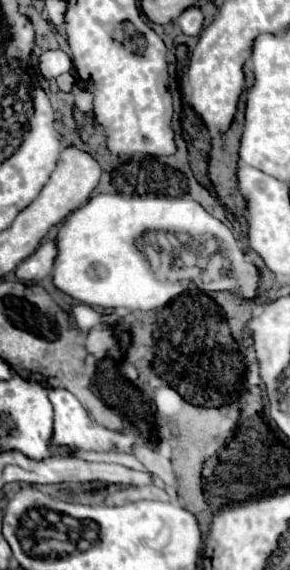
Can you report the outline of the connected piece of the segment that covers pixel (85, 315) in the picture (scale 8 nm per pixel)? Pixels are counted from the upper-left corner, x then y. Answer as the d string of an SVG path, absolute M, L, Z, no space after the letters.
M79 304L73 308L73 316L77 320L77 326L83 334L87 334L87 330L91 330L93 326L101 324L101 322L109 322L109 324L115 324L119 320L119 316L115 314L109 314L109 316L101 316L97 314L91 306L85 306L85 304Z

